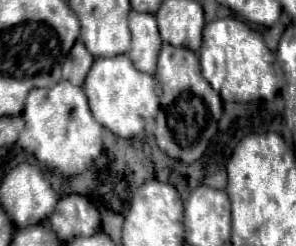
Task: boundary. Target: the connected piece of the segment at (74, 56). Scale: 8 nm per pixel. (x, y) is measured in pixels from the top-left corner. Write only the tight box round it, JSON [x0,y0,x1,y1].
[63,42,93,86]

